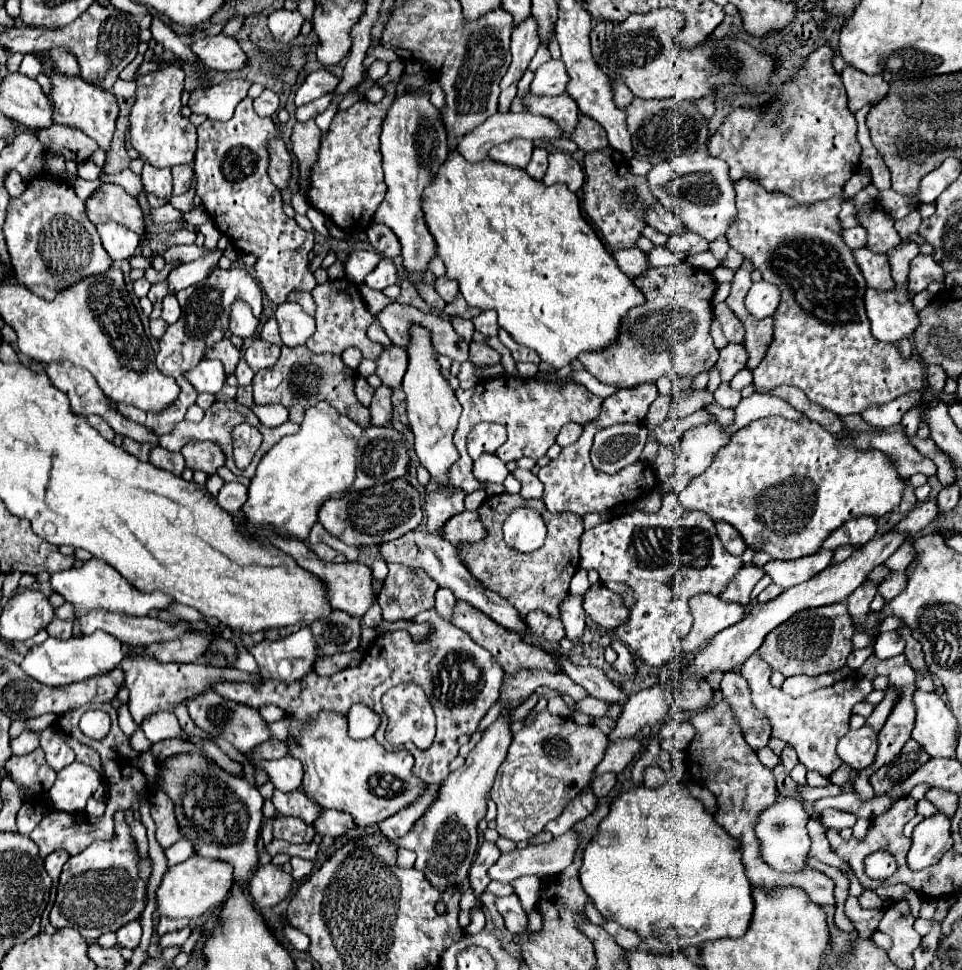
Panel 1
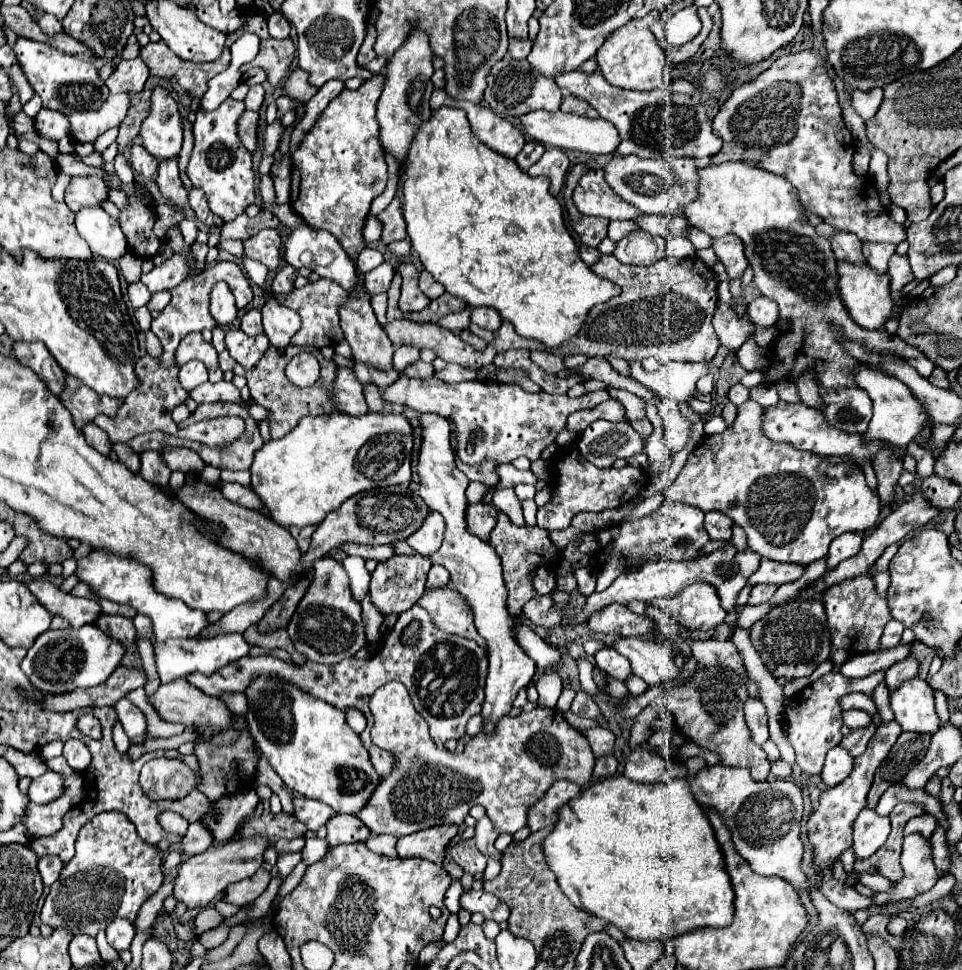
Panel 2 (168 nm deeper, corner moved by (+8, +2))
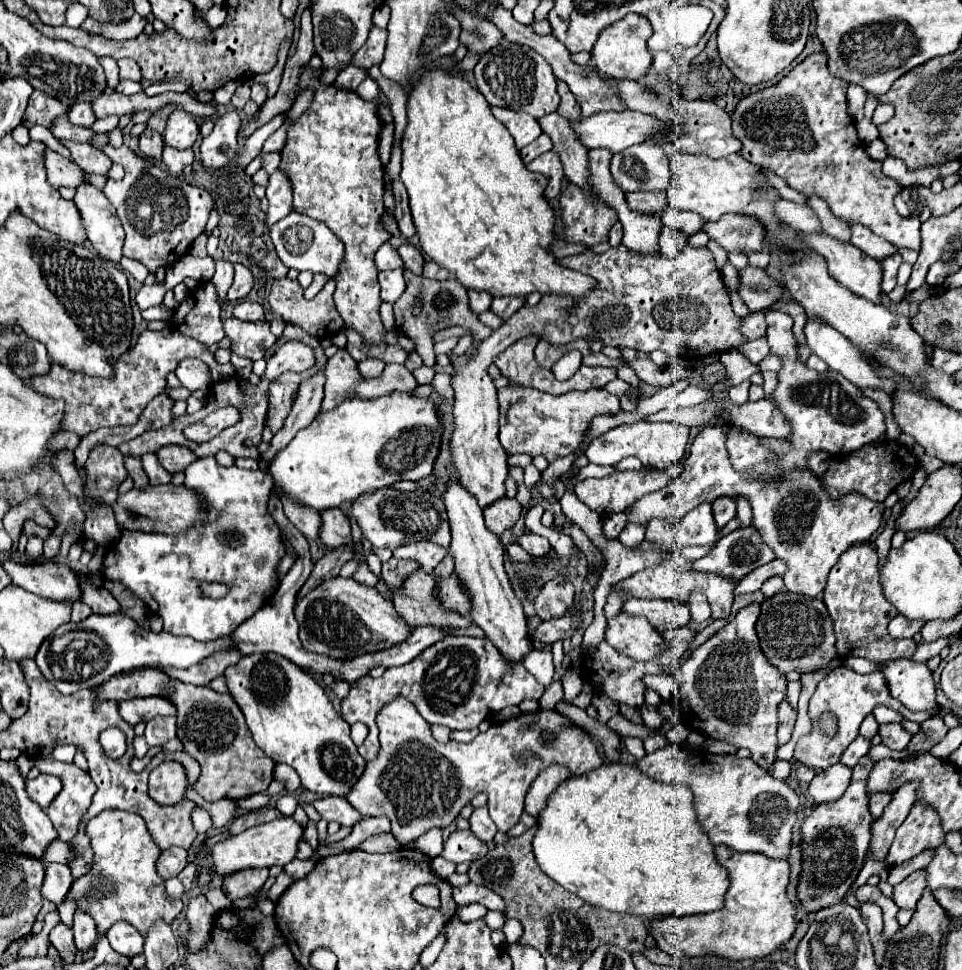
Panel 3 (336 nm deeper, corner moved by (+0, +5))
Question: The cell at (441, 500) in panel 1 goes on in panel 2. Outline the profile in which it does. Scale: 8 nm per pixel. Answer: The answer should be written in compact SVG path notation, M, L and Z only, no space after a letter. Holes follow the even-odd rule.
M430 513L428 519L424 521L422 529L418 529L418 533L414 533L412 537L406 539L406 543L422 557L430 557L432 553L436 553L442 545L442 535L444 535L444 521L442 517L438 517L438 513Z

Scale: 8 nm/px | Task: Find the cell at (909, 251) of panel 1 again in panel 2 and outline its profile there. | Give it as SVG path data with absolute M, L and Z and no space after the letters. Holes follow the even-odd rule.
M862 243L862 253L866 257L866 263L876 269L878 273L886 273L886 265L888 265L888 259L890 255L894 255L896 251L896 245L892 243Z

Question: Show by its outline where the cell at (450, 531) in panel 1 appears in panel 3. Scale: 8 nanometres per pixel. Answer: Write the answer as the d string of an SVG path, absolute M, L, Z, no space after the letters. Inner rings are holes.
M500 498L498 502L492 502L484 510L484 520L486 528L490 528L496 536L502 536L508 528L514 526L522 512L522 506L514 498Z

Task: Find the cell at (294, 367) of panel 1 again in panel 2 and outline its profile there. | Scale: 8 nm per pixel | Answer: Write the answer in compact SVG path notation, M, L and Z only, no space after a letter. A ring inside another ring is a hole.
M270 345L266 349L266 353L262 355L262 359L256 363L254 369L246 371L244 367L240 367L240 364L236 363L234 367L234 373L236 375L244 375L248 379L248 387L250 387L250 395L252 399L266 407L270 411L270 435L272 439L280 439L284 437L290 429L294 429L294 425L306 417L306 415L322 415L322 413L332 413L332 403L330 403L330 387L334 383L334 377L336 377L336 365L334 361L328 361L322 357L322 353L318 349L308 349L314 353L314 357L318 359L322 371L320 371L320 379L312 385L312 387L296 387L294 383L288 381L288 377L284 375L284 367L286 363L296 355L300 353L300 349L296 345L288 345L284 351L280 351L278 347Z

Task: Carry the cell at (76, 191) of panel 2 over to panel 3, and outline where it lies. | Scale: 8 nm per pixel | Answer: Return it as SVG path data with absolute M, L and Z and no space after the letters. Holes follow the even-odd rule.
M50 148L46 150L44 162L46 162L46 172L48 172L48 182L54 188L60 188L60 186L78 188L82 186L82 182L88 182L86 172L74 160L68 160L60 156L58 152L52 152Z

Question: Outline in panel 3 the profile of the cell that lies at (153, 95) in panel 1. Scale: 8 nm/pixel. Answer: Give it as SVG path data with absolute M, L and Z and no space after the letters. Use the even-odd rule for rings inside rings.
M176 108L166 122L164 144L172 148L192 148L196 138L198 138L198 124L188 112Z

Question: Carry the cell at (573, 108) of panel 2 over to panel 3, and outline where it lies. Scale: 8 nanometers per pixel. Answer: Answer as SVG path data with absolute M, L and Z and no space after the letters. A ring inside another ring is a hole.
M558 80L558 94L561 100L558 114L564 114L566 118L578 118L580 112L582 112L582 108L578 106L574 94L570 92L570 88L562 80Z

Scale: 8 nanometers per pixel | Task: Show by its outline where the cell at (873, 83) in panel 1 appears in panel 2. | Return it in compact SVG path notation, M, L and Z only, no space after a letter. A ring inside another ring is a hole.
M858 89L852 91L852 107L864 121L872 119L878 113L880 103L882 103L882 89L872 89L870 93L858 93Z

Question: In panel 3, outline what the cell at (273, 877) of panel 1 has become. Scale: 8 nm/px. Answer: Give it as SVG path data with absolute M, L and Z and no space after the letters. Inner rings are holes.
M250 868L250 870L236 872L232 876L226 876L222 890L234 902L238 898L248 898L248 896L256 894L264 886L266 880L268 880L266 868Z

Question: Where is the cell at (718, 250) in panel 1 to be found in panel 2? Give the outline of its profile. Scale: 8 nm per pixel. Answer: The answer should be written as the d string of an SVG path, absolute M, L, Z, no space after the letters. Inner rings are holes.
M688 227L688 239L696 249L710 247L710 237L704 231L700 231L698 227Z

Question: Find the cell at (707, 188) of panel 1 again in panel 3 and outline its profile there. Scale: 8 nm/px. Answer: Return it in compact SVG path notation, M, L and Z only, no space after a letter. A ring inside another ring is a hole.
M636 144L614 154L610 170L624 194L634 190L666 192L670 186L670 160L656 144Z

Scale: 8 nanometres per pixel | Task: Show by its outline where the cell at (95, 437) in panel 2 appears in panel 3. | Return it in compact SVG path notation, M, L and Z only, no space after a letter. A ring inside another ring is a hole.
M94 446L86 462L88 472L88 494L102 504L116 500L116 490L126 478L124 456L114 446Z

